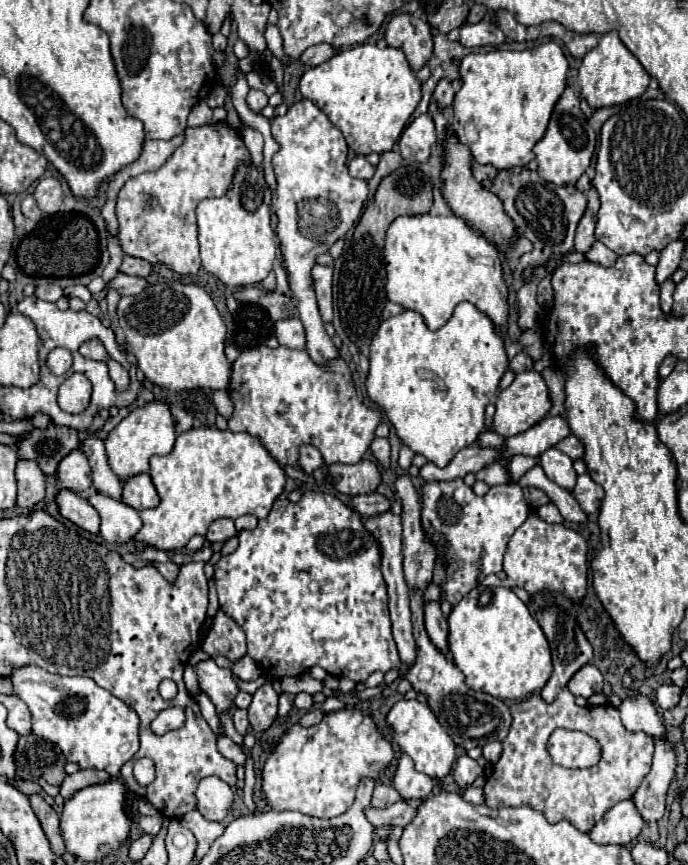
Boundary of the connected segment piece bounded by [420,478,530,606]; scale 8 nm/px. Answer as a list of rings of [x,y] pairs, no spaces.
[[[462,478],[450,482],[426,482],[422,486],[422,522],[426,534],[440,534],[440,544],[446,546],[448,560],[456,560],[458,568],[440,586],[446,600],[456,606],[464,594],[468,594],[478,584],[480,558],[484,552],[484,542],[492,538],[492,554],[504,554],[506,544],[514,530],[528,518],[530,506],[522,496],[520,486],[492,486],[484,496],[476,496]]]

